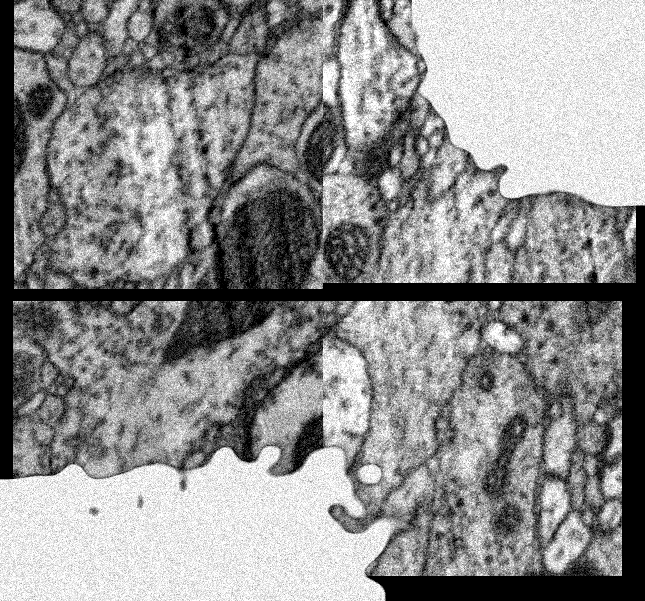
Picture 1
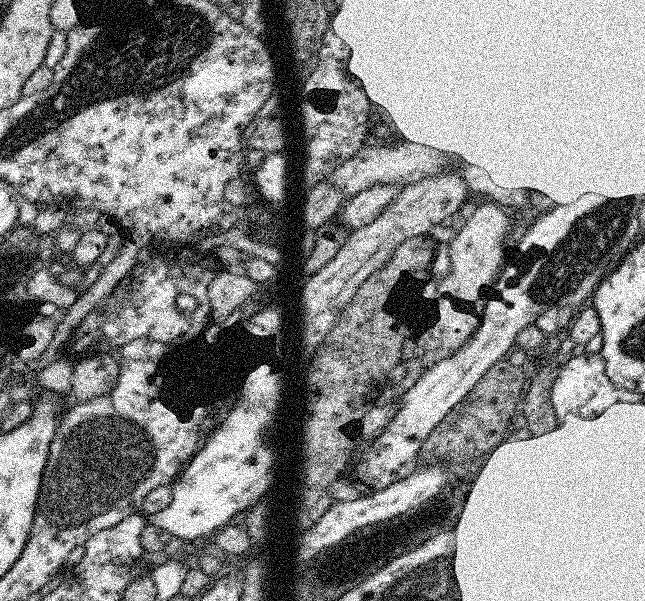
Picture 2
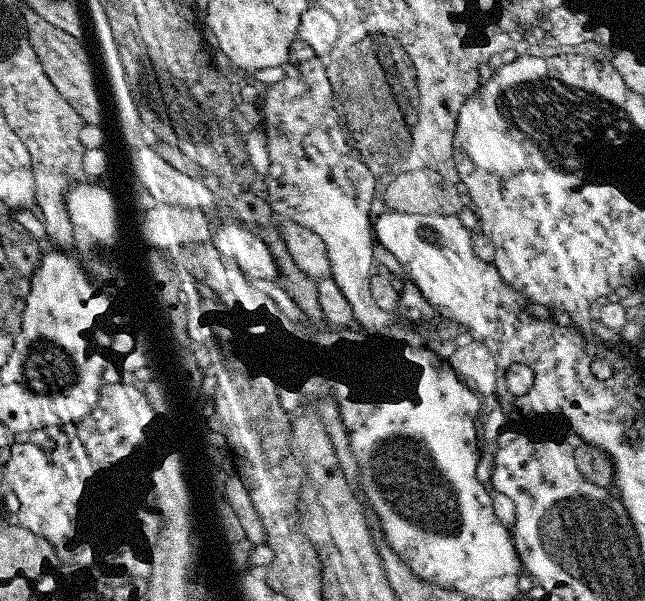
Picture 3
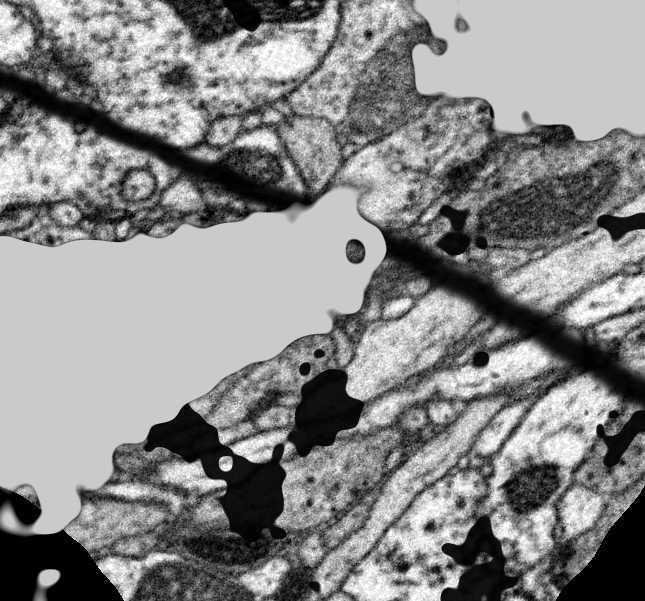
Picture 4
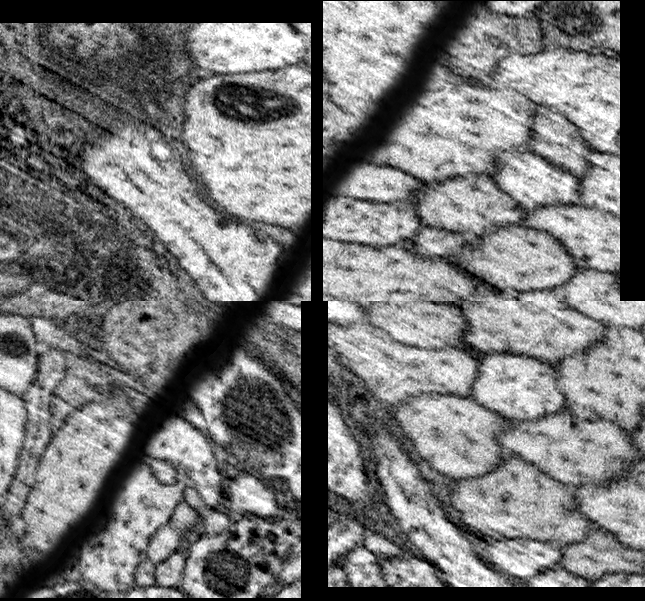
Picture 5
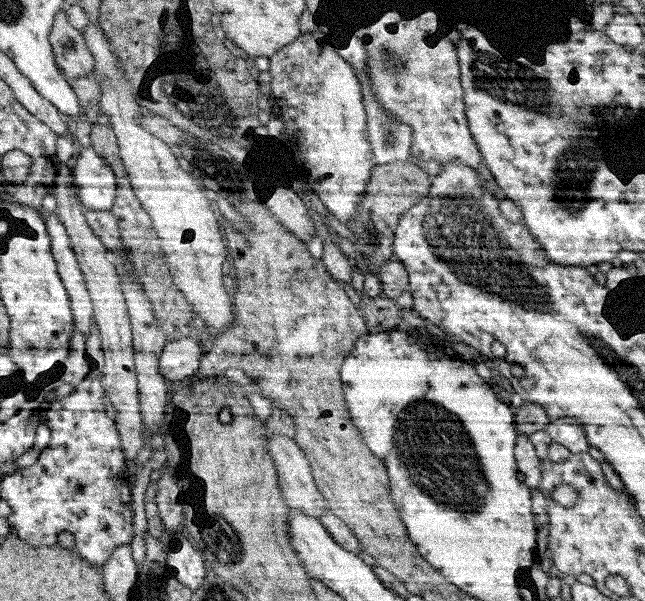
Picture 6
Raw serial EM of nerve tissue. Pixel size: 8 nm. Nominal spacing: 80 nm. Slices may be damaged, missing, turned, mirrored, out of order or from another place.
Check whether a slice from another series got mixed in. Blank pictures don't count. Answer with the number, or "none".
5

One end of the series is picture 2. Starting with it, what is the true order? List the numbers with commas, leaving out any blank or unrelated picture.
2, 3, 4, 6, 1

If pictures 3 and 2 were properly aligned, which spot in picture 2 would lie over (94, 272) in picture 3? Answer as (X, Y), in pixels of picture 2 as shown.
(623, 235)

